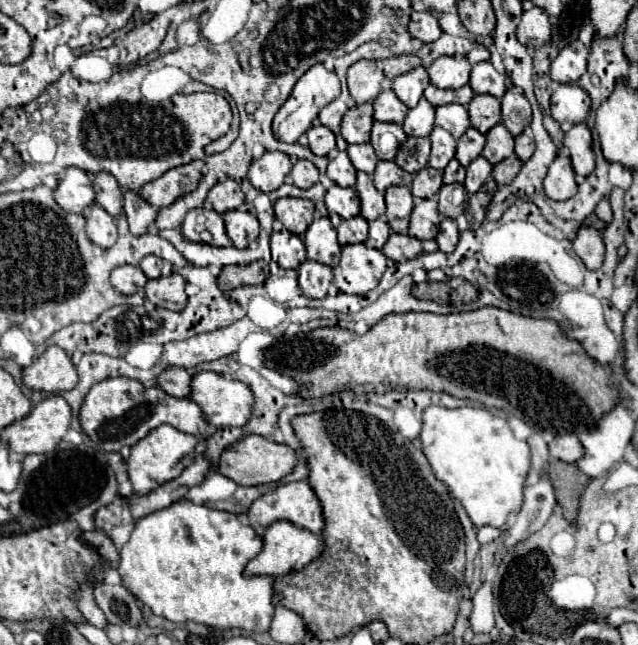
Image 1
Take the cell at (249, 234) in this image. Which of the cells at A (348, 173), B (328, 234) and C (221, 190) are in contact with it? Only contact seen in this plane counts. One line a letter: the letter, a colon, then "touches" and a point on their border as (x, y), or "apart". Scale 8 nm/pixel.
A: apart
B: apart
C: touches (232, 209)

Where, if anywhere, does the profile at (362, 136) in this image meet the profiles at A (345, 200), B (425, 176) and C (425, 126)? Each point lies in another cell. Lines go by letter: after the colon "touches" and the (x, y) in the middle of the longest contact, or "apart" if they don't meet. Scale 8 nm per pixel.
A: apart
B: apart
C: apart

